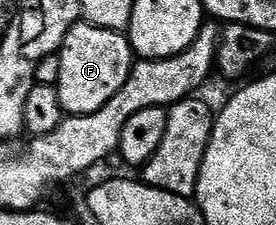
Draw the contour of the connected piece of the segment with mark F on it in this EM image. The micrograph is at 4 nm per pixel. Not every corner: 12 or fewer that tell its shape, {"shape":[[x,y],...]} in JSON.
{"shape":[[82,20],[62,41],[67,115],[104,108],[136,55],[125,33]]}

